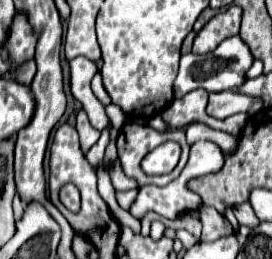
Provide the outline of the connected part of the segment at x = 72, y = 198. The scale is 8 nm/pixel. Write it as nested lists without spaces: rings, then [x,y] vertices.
[[[61,191],[61,203],[63,203],[71,213],[79,211],[79,203],[81,203],[79,193],[77,193],[77,191]]]

